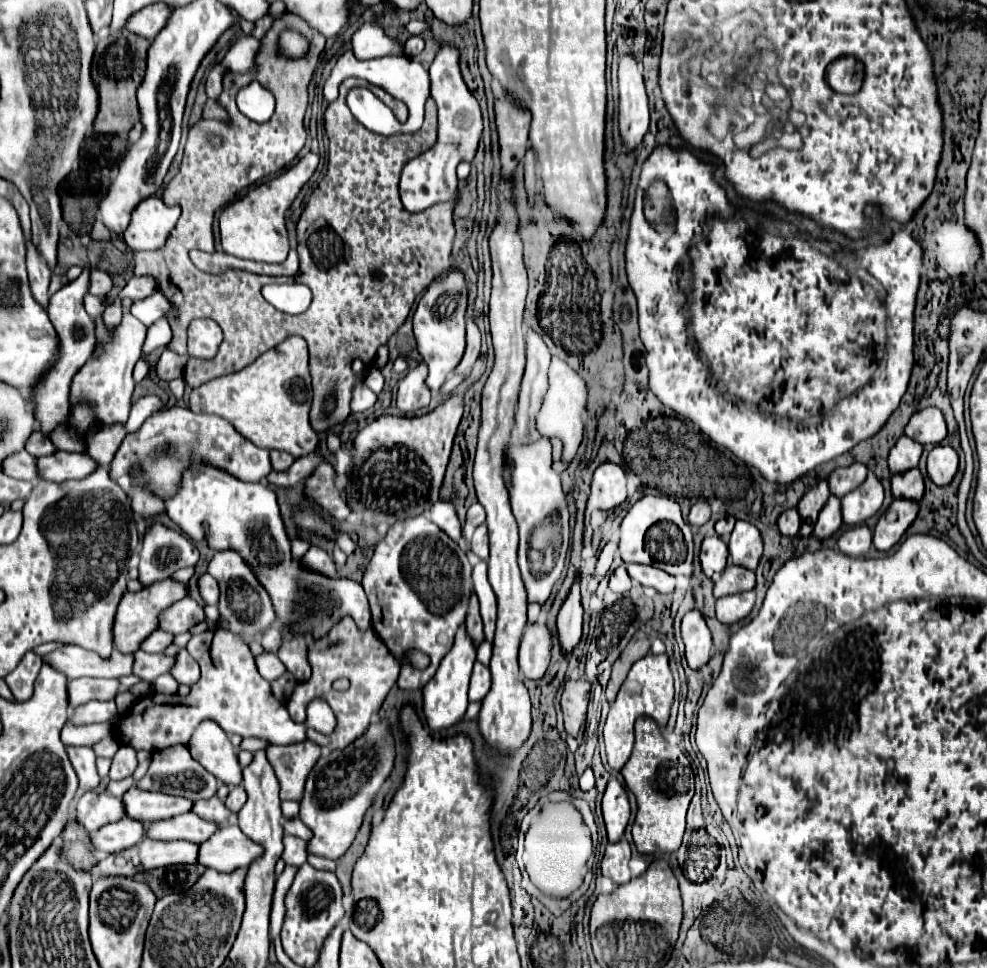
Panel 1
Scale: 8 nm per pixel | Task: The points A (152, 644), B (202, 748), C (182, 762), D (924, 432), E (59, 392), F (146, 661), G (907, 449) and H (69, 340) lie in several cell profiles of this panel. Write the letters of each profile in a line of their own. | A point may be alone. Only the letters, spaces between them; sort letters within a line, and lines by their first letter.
A
B
C
D
E H
F
G

